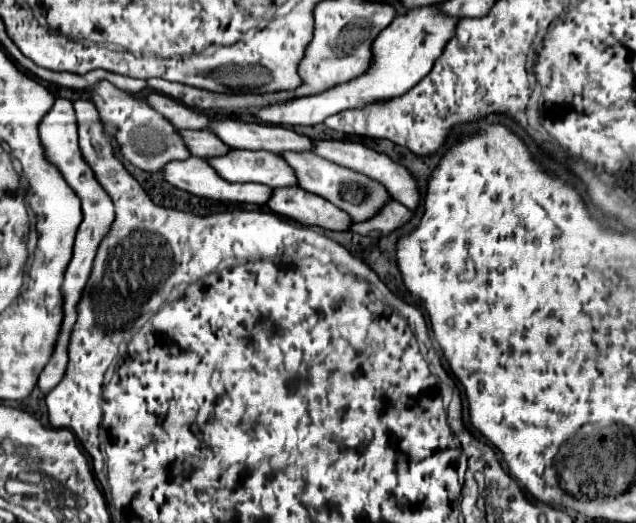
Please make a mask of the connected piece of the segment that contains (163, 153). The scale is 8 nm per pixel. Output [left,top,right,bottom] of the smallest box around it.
[91,82,191,172]

